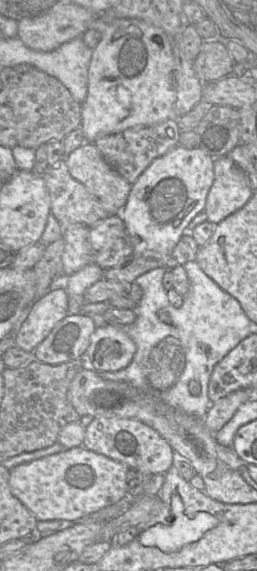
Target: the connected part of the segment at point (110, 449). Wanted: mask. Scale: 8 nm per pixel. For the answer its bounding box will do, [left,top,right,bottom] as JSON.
[83,417,174,474]

